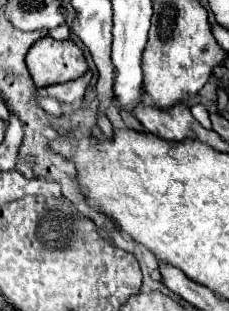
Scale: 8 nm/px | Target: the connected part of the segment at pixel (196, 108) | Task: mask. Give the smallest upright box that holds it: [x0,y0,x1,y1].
[190,104,212,129]

